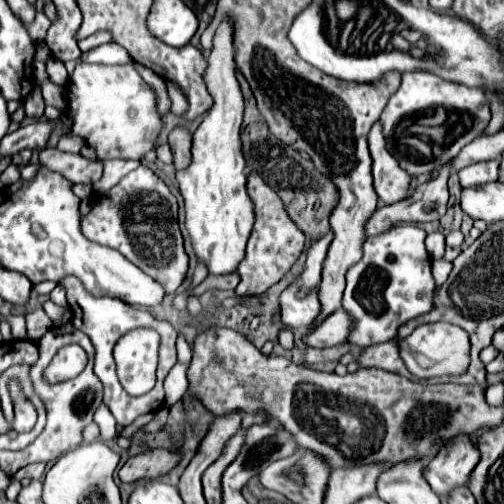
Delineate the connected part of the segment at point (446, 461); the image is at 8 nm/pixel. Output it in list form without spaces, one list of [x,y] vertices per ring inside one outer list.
[[[456,442],[424,468],[424,478],[438,496],[450,496],[452,490],[468,486],[470,474],[480,460],[480,452],[472,442]]]

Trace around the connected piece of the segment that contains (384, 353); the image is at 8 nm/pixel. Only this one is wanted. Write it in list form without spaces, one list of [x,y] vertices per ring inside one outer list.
[[[384,342],[384,344],[372,344],[364,350],[358,352],[358,364],[360,366],[372,366],[372,368],[382,368],[382,370],[390,370],[396,372],[400,376],[406,376],[408,380],[418,380],[414,378],[414,374],[408,372],[408,368],[404,366],[398,350],[396,350],[396,342]]]

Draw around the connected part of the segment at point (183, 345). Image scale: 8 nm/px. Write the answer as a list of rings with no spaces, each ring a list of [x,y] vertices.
[[[184,334],[178,336],[176,348],[178,348],[178,360],[180,360],[180,362],[190,362],[192,350],[190,350],[190,346],[188,346],[188,342],[186,342],[186,338],[184,338]]]

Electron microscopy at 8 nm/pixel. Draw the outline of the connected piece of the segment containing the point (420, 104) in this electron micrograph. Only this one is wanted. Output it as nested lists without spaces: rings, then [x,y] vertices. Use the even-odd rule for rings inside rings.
[[[404,72],[402,84],[380,116],[388,152],[408,174],[432,172],[478,138],[490,120],[488,98],[480,88],[438,78],[432,72]]]

